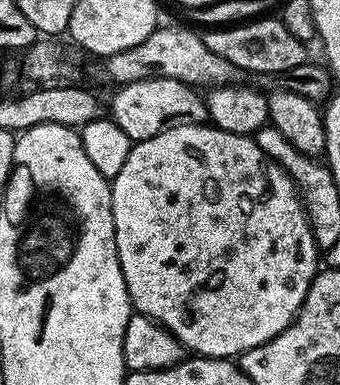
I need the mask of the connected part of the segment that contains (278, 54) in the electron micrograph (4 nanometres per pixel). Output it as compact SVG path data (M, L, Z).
M277 17L258 18L255 22L242 22L239 26L230 26L227 30L210 30L202 34L204 44L216 52L216 56L224 56L232 64L236 64L243 72L259 74L283 74L303 65L307 61L307 43L296 40L292 32Z

